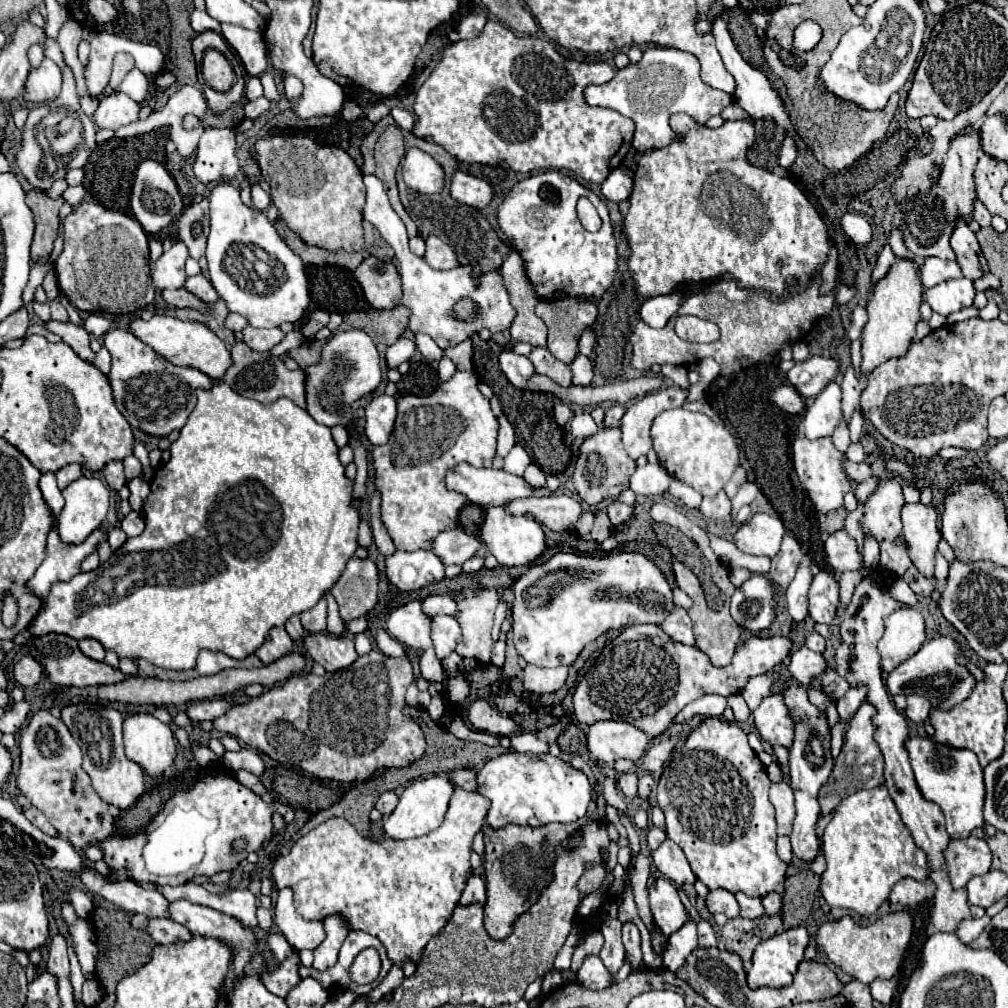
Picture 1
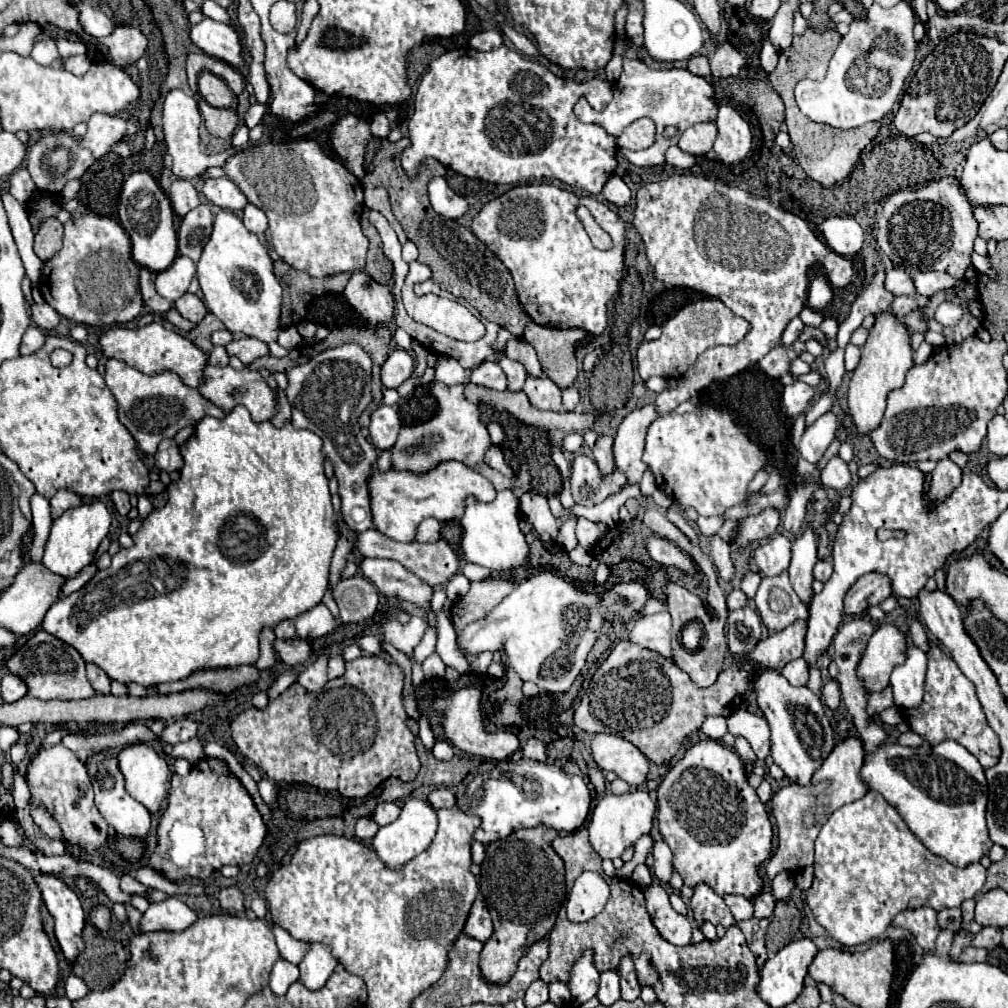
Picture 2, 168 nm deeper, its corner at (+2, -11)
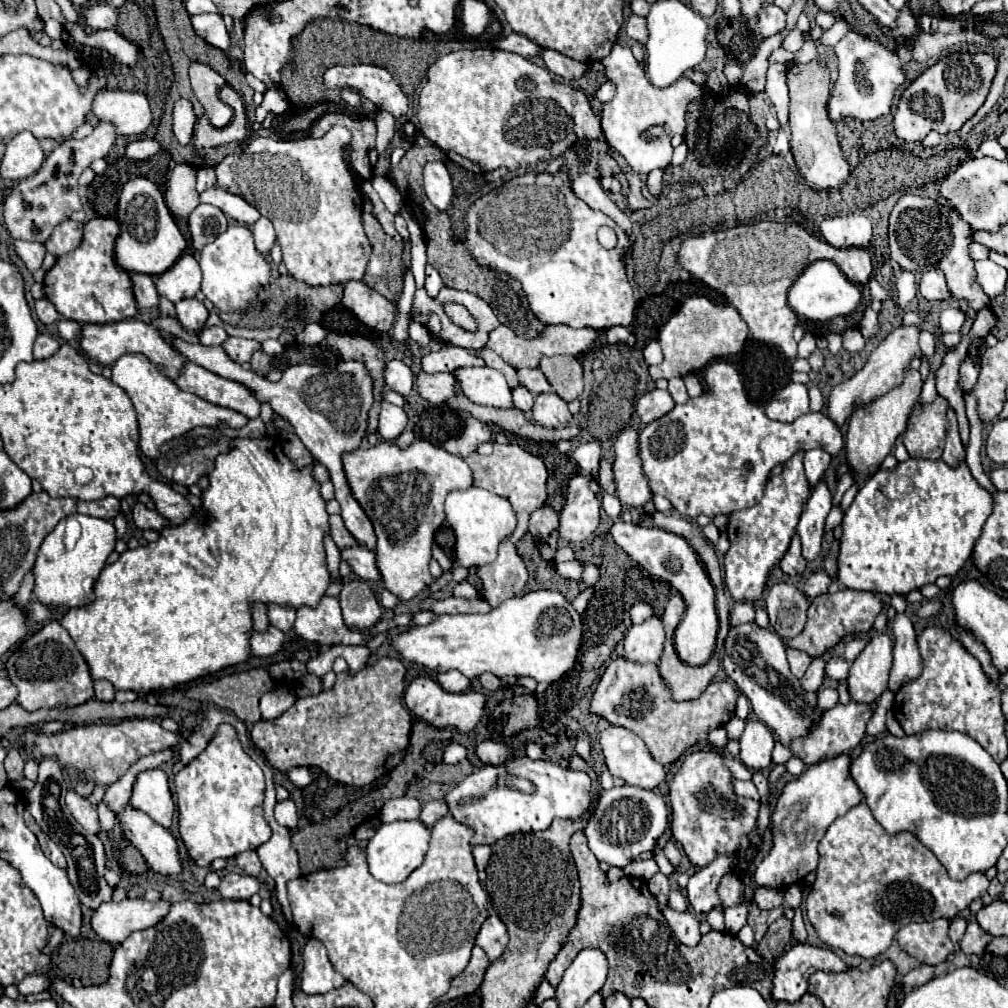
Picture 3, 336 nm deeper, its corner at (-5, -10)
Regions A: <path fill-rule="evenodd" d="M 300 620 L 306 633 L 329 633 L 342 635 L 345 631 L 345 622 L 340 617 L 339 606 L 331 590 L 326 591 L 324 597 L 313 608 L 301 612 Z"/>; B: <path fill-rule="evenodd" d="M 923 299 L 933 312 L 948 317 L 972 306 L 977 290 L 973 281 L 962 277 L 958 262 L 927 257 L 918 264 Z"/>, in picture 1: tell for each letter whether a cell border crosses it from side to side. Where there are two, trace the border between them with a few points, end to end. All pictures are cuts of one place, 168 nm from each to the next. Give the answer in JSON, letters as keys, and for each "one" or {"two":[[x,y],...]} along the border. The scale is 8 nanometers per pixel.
{"A":{"two":[[325,596],[326,614],[327,632]]},"B":{"two":[[961,277],[941,281],[924,290]]}}

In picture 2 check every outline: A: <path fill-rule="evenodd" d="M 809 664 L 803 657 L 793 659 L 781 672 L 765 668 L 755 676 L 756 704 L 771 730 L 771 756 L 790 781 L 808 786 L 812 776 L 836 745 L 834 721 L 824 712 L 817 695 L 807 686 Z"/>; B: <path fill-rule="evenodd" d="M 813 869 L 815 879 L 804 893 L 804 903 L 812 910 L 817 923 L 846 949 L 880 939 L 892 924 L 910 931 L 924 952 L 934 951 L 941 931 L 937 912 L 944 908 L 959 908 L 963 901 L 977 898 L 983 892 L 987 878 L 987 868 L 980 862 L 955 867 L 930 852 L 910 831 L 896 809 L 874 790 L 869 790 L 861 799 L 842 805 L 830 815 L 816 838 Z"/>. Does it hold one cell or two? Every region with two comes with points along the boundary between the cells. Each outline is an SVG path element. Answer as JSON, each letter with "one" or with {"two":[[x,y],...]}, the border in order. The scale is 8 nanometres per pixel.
{"A":{"two":[[781,672],[791,684],[806,686]]},"B":{"two":[[937,911],[931,906],[904,909],[891,919],[891,923]]}}

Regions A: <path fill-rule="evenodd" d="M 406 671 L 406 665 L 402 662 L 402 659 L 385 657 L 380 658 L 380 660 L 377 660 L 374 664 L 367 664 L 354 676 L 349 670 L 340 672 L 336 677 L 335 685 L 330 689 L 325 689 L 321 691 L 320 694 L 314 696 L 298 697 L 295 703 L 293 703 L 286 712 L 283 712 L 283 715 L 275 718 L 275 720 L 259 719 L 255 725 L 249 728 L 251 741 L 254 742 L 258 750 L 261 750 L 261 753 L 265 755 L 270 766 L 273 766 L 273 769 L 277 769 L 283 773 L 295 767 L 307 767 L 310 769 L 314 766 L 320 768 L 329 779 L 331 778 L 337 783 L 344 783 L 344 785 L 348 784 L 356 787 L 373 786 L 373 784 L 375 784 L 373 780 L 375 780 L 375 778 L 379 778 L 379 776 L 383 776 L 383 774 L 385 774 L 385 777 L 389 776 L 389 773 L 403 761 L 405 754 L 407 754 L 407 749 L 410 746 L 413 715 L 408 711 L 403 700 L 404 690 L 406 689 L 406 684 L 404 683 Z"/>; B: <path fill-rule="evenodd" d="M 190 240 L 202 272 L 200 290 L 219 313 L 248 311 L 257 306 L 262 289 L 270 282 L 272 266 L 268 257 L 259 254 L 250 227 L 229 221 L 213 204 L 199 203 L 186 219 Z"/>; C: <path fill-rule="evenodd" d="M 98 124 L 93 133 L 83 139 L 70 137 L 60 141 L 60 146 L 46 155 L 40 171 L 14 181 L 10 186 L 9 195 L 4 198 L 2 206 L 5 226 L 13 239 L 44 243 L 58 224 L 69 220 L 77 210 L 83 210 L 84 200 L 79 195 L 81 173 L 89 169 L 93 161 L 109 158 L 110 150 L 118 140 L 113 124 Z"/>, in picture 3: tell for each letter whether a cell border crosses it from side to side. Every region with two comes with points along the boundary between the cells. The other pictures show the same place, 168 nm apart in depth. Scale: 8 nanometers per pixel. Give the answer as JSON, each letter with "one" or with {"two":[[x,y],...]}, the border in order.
{"A":"one","B":{"two":[[229,222],[226,229],[211,242],[207,243],[197,254]]},"C":"one"}

